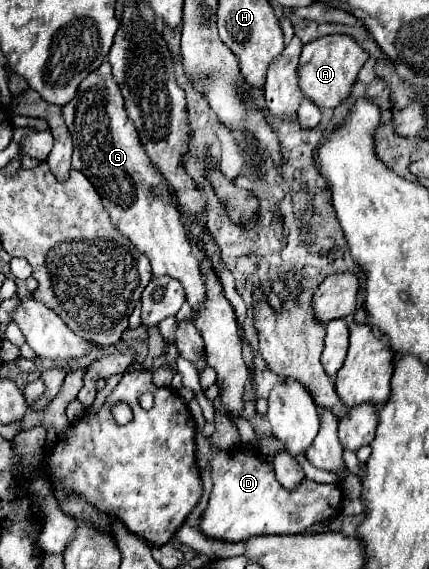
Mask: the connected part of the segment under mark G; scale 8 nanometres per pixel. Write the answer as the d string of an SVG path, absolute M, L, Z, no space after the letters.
M103 61L97 71L83 79L75 99L63 107L63 117L75 145L73 169L81 171L93 183L111 215L113 225L129 237L143 255L147 255L153 275L169 275L183 283L187 303L195 313L195 307L199 307L205 297L199 259L193 253L193 245L181 223L181 215L173 203L167 181L147 157L135 125L125 113L123 95L111 75L109 61Z

